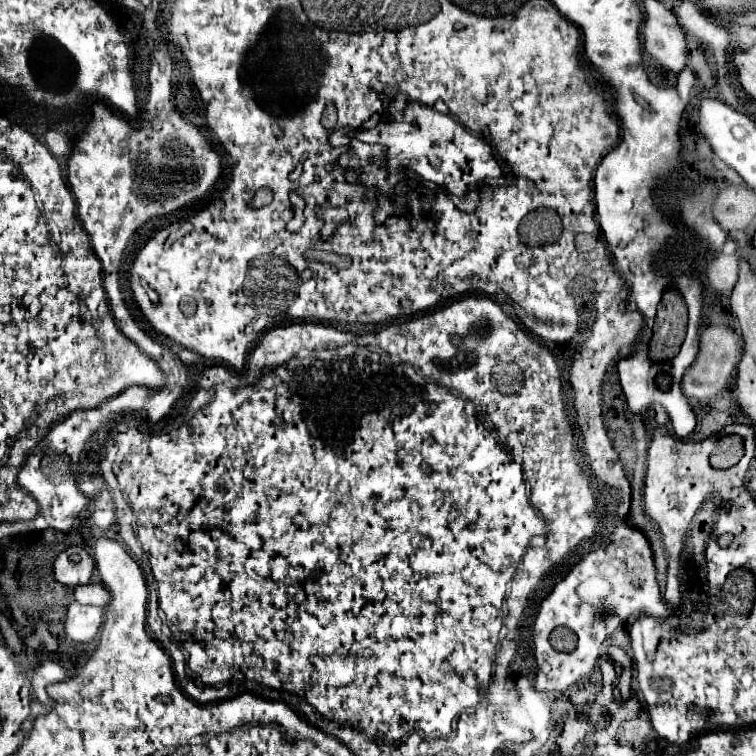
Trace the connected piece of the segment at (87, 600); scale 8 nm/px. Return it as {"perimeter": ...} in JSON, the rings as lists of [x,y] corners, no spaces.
{"perimeter":[[[85,584],[85,586],[77,586],[75,588],[75,600],[79,604],[105,608],[109,604],[109,600],[111,600],[111,594],[99,584]]]}

